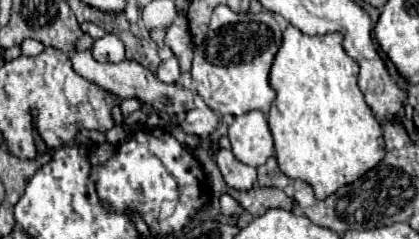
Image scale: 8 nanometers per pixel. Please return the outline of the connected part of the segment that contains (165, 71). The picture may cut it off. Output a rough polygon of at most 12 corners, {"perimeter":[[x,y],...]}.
{"perimeter":[[176,57],[162,61],[158,79],[178,83],[180,65]]}

